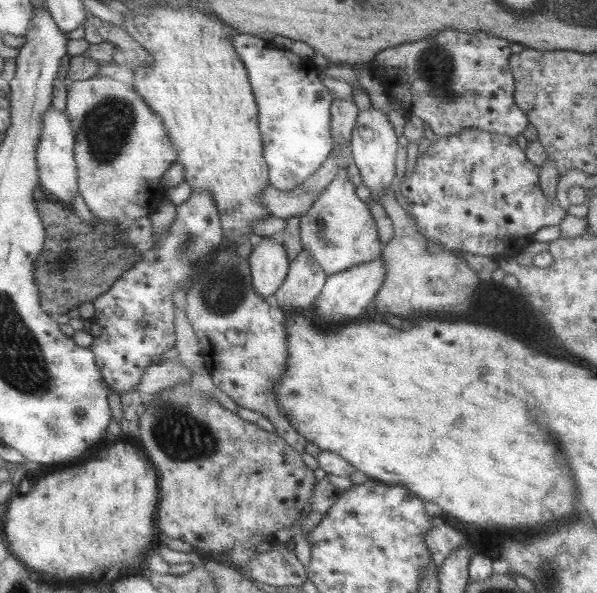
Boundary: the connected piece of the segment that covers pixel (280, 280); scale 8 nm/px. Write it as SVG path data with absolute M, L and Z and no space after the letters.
M265 236L255 243L250 261L256 289L260 294L265 298L277 294L288 280L292 265L288 247Z

